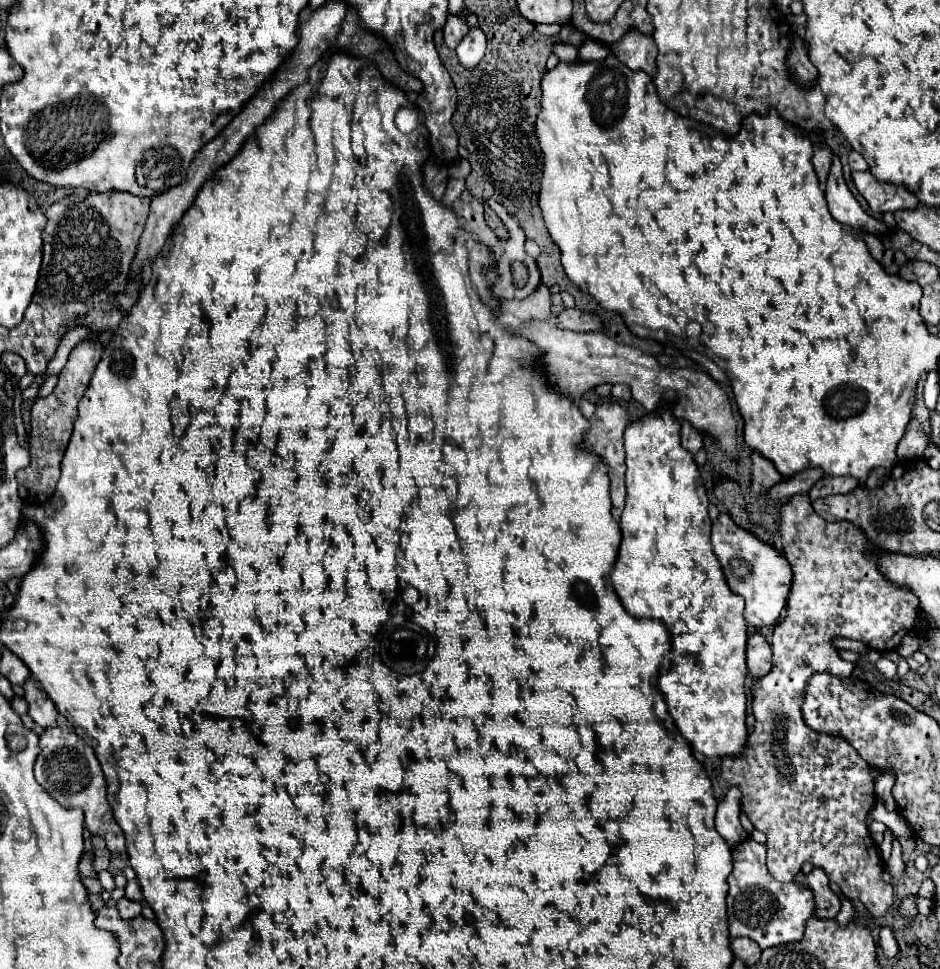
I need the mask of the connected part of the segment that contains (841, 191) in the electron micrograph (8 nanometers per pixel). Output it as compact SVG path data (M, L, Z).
M835 155L831 169L829 169L829 179L827 179L827 189L825 189L825 199L829 203L829 211L831 215L845 225L851 225L855 229L867 231L867 233L875 233L881 235L887 231L885 223L875 221L873 217L869 217L861 205L857 203L857 199L853 197L853 193L849 191L845 179L843 179L843 171L841 171L841 157Z

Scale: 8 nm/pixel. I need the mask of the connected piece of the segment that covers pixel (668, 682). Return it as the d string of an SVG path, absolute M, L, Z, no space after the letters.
M673 413L647 415L625 431L627 453L627 501L621 515L621 549L611 573L613 587L623 607L637 619L659 619L671 635L671 651L661 669L659 687L681 735L693 751L705 757L739 757L747 745L747 697L745 697L745 649L747 623L743 619L743 597L733 593L723 577L711 547L711 519L707 513L707 491L693 455L681 447L681 423Z

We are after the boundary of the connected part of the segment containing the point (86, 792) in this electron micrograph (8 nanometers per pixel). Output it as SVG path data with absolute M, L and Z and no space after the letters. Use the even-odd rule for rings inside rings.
M59 719L55 727L49 727L39 737L41 753L35 763L35 779L37 783L63 807L81 807L85 811L85 825L93 835L101 835L107 839L107 847L111 853L125 851L125 835L123 829L115 823L113 811L107 803L107 783L101 771L101 765L93 753L93 749L77 737L73 725L65 719Z

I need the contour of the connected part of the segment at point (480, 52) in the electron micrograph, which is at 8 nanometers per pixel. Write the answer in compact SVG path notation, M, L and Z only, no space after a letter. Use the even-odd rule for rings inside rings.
M469 27L469 33L461 39L459 47L455 49L461 65L475 67L485 55L485 45L487 45L485 33L479 27Z

